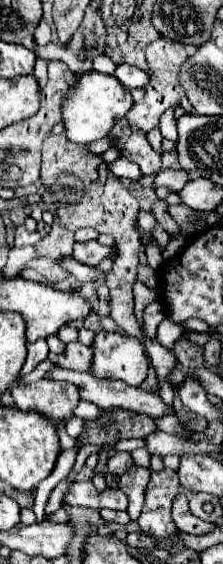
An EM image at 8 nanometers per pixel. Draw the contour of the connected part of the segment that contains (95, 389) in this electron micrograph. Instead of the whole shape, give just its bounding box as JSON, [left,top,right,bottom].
[46,369,174,417]

